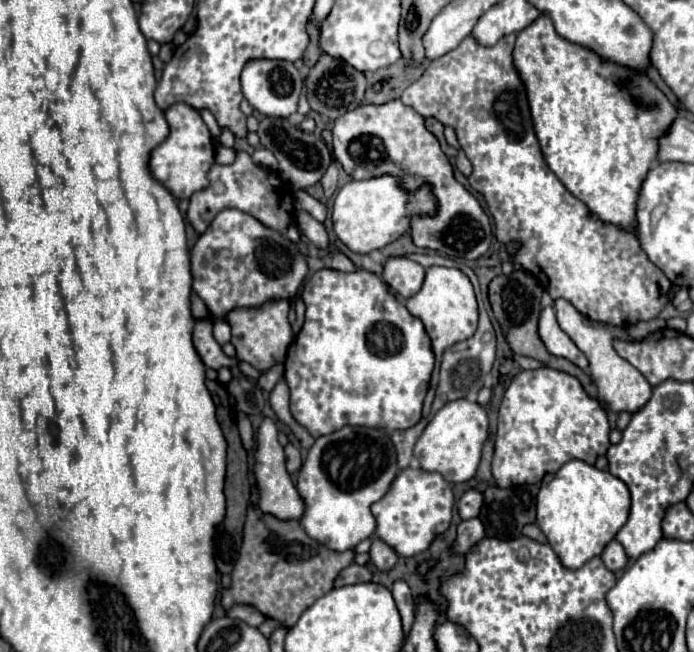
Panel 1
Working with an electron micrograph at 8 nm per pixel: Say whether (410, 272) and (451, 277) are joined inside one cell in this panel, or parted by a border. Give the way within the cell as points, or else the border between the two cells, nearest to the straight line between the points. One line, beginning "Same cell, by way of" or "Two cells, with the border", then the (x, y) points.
Two cells, with the border (403, 300), (411, 298), (411, 296), (415, 296), (415, 294), (417, 294), (417, 292), (421, 290), (425, 279), (426, 269)

